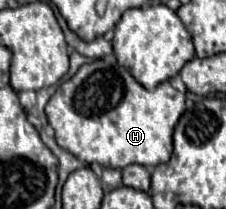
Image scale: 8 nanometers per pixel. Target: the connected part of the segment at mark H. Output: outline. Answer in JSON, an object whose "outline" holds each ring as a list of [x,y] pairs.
{"outline":[[[107,57],[81,65],[81,69],[69,81],[61,83],[55,95],[49,99],[45,113],[49,125],[55,129],[57,143],[67,151],[73,151],[73,155],[85,163],[99,163],[113,169],[123,169],[133,163],[155,167],[167,163],[173,153],[173,129],[186,110],[186,99],[186,93],[173,89],[169,81],[159,83],[153,91],[145,89],[125,67],[117,65],[113,57]]]}

